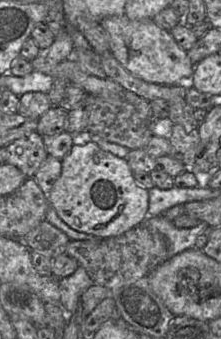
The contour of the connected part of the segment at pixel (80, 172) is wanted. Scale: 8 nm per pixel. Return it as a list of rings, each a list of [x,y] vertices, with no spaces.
[[[89,141],[73,144],[61,160],[61,174],[48,194],[48,201],[72,229],[97,237],[113,237],[146,219],[148,190],[136,182],[126,158],[119,158]]]

